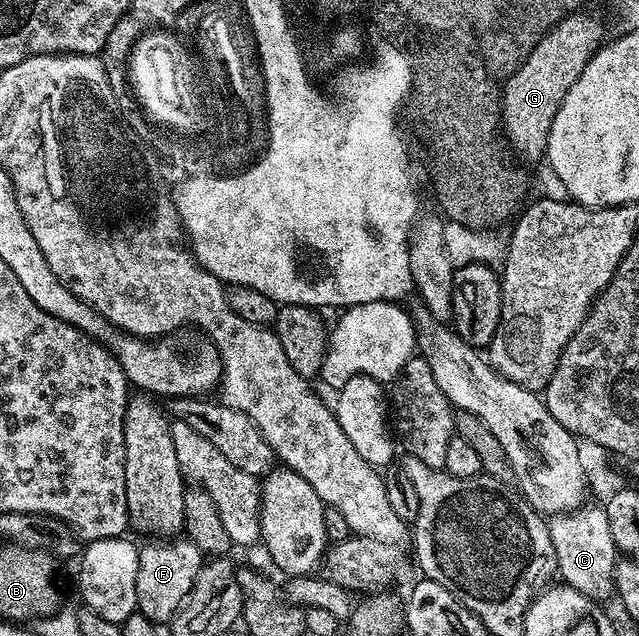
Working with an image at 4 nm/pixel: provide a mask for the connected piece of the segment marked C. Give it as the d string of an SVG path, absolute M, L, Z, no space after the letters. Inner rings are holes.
M580 505L550 520L551 540L555 550L557 575L566 586L577 589L585 597L603 601L615 590L617 552L613 533L609 533L609 517L602 506Z

